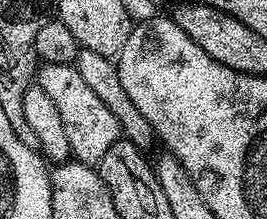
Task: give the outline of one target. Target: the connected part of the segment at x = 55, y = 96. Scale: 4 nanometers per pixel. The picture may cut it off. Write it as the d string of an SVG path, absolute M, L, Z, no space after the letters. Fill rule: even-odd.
M42 63L36 71L36 85L44 89L44 93L48 93L48 98L55 103L56 110L60 112L71 156L77 162L97 165L104 153L108 153L108 149L112 149L112 145L120 137L118 122L112 109L108 109L108 105L104 105L104 101L96 97L95 91L85 83L84 77L76 73L73 63Z

